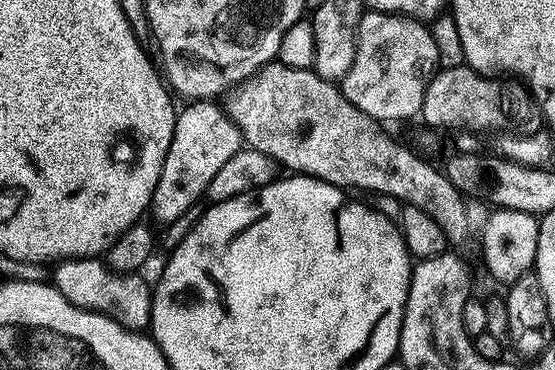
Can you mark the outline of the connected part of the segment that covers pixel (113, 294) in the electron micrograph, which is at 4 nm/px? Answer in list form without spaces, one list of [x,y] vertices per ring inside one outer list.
[[[84,256],[74,260],[58,260],[51,268],[51,283],[67,299],[80,308],[86,308],[89,312],[98,312],[115,322],[119,322],[124,328],[145,330],[150,327],[153,319],[153,293],[151,284],[144,280],[144,275],[136,272],[117,272],[109,267],[104,259],[95,256]]]

